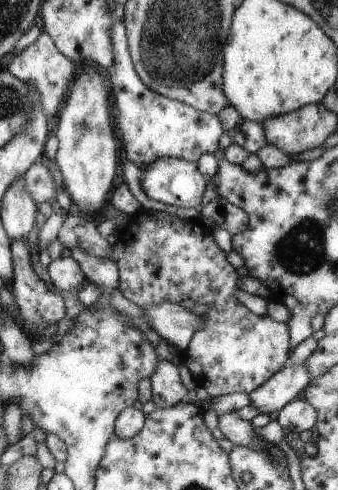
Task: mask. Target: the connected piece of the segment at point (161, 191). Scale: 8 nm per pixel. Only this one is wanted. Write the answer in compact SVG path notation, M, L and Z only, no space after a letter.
M169 157L155 159L140 180L147 197L181 208L196 208L207 188L197 163Z

